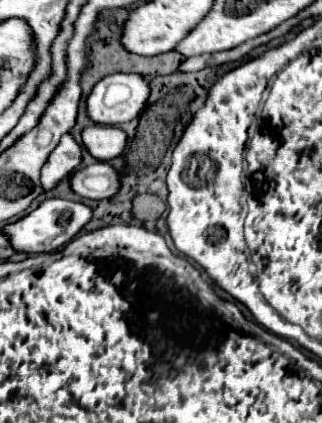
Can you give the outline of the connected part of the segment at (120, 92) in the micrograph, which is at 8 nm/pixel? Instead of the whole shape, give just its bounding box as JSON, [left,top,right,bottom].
[87,74,149,126]

